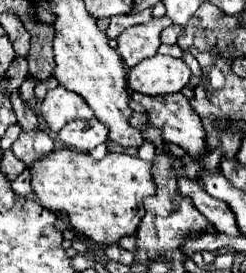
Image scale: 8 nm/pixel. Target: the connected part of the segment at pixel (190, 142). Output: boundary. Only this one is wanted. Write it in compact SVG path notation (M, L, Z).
M133 93L131 95L137 103L143 105L147 117L151 119L153 127L159 127L163 131L165 141L171 141L173 145L179 145L187 155L191 155L193 159L201 159L203 151L207 151L207 131L203 131L203 123L199 119L199 115L195 115L195 111L189 107L189 99L183 93L171 93L171 95L141 95L141 93Z

